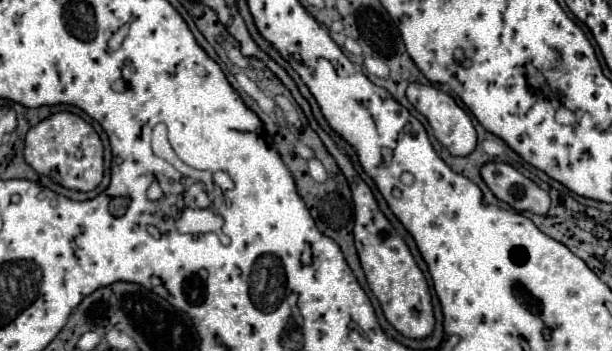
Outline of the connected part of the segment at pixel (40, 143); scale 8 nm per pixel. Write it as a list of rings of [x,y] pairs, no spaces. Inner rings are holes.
[[[68,111],[54,113],[28,131],[24,157],[26,163],[34,167],[38,173],[52,177],[56,183],[68,189],[92,191],[102,181],[104,173],[102,141],[90,123],[86,123],[80,115]]]

